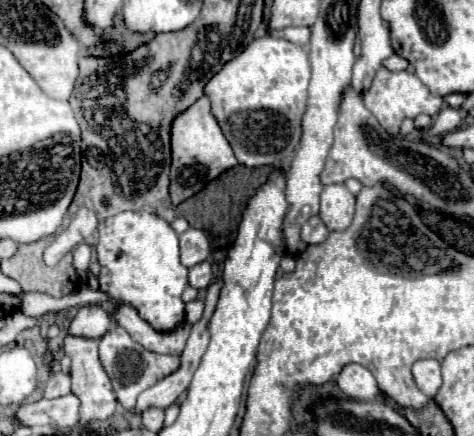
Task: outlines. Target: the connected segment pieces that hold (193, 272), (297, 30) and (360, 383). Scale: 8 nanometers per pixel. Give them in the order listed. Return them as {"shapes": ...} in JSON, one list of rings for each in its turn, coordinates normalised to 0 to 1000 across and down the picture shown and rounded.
{"shapes":[[[[426,601],[426,606],[414,606],[401,615],[401,628],[397,628],[397,651],[414,665],[430,665],[439,661],[439,651],[447,647],[451,638],[451,619],[447,619],[447,606],[443,601]]],[[[612,60],[612,64],[599,64],[595,69],[595,83],[620,101],[633,101],[633,106],[646,106],[650,92],[654,92],[654,64],[646,60]]],[[[734,835],[713,862],[717,894],[755,922],[776,922],[797,908],[797,881],[785,853],[759,835]]]]}

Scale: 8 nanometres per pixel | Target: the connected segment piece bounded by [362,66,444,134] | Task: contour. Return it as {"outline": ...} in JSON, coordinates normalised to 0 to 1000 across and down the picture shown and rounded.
{"outline":[[[810,151],[793,165],[781,206],[764,225],[768,225],[768,243],[793,266],[802,289],[814,303],[827,303],[827,307],[844,303],[844,284],[848,284],[852,271],[873,271],[882,261],[916,266],[932,252],[932,239],[937,239],[937,229],[924,225],[924,220],[911,220],[907,206],[873,170],[865,170],[865,165],[827,165]]]}

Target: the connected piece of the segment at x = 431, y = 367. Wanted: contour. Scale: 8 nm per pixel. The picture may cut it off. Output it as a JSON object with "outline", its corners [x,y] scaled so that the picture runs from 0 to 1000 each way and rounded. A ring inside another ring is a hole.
{"outline":[[[882,826],[869,839],[869,862],[878,885],[907,913],[916,913],[916,904],[924,899],[928,881],[932,881],[932,862],[928,862],[928,830],[924,826]]]}

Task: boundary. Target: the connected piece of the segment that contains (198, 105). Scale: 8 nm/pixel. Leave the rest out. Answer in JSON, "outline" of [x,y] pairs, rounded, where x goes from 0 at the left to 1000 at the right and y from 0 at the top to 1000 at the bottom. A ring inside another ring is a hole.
{"outline":[[[435,220],[414,229],[392,257],[384,257],[363,284],[363,390],[359,390],[359,450],[363,468],[376,472],[392,454],[418,445],[439,417],[460,408],[468,394],[502,376],[489,335],[481,330],[456,266],[447,266],[447,243]]]}

